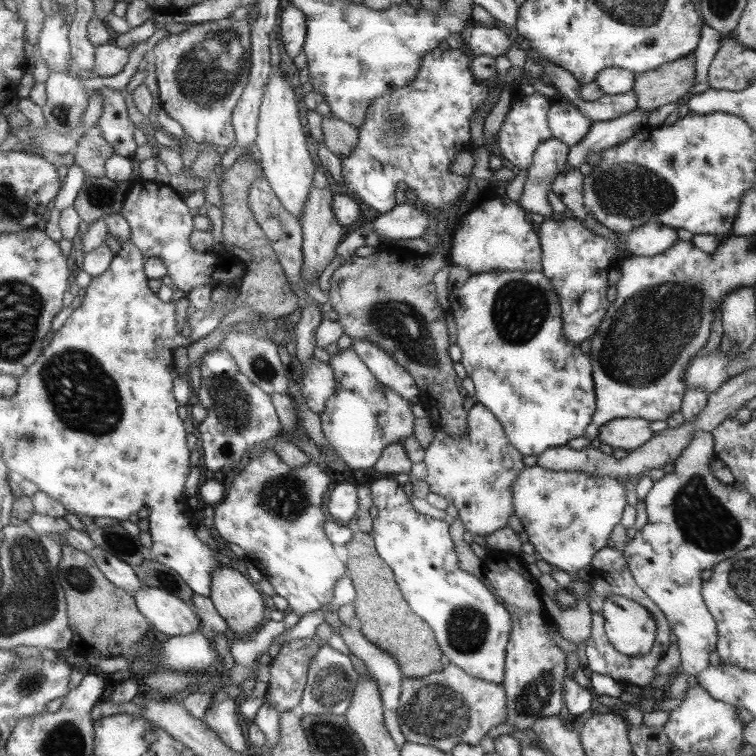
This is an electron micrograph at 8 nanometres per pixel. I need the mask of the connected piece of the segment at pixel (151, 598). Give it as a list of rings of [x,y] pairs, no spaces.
[[[143,585],[132,595],[141,614],[162,634],[184,636],[201,628],[196,610],[166,589]]]

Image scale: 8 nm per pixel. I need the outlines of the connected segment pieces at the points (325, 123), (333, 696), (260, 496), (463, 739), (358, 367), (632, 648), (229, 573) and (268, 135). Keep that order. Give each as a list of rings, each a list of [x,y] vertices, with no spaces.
[[[332,113],[323,118],[321,126],[323,143],[336,157],[342,160],[352,154],[359,140],[359,128],[339,120]]]
[[[325,644],[312,657],[307,674],[307,684],[296,711],[300,716],[306,714],[345,715],[356,689],[359,679],[350,657],[330,645]]]
[[[272,447],[263,449],[258,456],[250,457],[246,468],[236,471],[234,480],[228,482],[224,498],[214,506],[214,528],[227,543],[234,543],[244,550],[244,559],[263,574],[278,596],[286,598],[292,613],[302,617],[322,610],[322,606],[332,600],[338,580],[347,572],[334,552],[332,541],[324,533],[324,522],[328,518],[324,518],[322,502],[330,486],[330,476],[312,462],[292,468]]]
[[[447,662],[442,672],[422,678],[405,678],[397,716],[406,741],[434,745],[445,753],[460,743],[476,746],[490,728],[506,722],[506,692],[502,684],[472,677]]]
[[[341,350],[328,362],[337,377],[338,390],[330,396],[325,410],[319,414],[324,437],[332,449],[356,470],[375,467],[386,447],[403,443],[412,436],[414,416],[410,400],[384,385],[354,350]]]
[[[612,594],[603,612],[605,632],[618,652],[634,657],[650,654],[657,639],[657,621],[648,609],[629,597]]]
[[[222,565],[213,572],[211,598],[217,612],[240,639],[248,638],[264,620],[262,594],[232,568]]]
[[[279,67],[276,68],[276,74],[264,90],[254,144],[258,149],[257,161],[262,165],[264,178],[274,189],[282,207],[300,220],[312,194],[312,174],[316,172],[316,166],[306,146],[306,134],[304,130],[300,130],[303,122],[300,122],[296,92],[294,88],[290,88],[282,72]]]

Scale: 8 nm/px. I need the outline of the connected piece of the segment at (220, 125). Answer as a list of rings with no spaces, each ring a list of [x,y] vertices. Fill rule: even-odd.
[[[250,19],[222,20],[192,25],[179,34],[161,39],[150,53],[156,65],[161,108],[182,125],[196,144],[206,141],[220,150],[237,144],[232,115],[241,101],[252,64],[252,28]]]

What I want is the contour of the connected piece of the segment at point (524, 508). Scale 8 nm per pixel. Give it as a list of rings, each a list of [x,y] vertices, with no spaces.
[[[539,464],[525,466],[513,483],[514,515],[520,518],[524,531],[529,536],[529,543],[536,549],[537,559],[542,559],[570,574],[586,568],[590,560],[608,544],[608,538],[614,526],[620,522],[622,512],[625,512],[626,490],[616,477],[606,475],[594,476],[593,473],[580,470],[554,471],[542,468]]]

